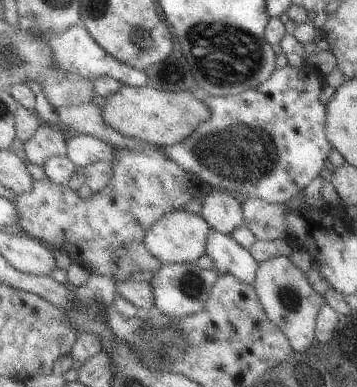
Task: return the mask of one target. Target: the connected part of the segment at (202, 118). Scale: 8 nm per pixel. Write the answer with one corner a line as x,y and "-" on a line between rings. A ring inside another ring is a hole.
125,85
106,99
102,106
103,118
112,129
126,137
144,140
161,147
182,143
211,116
211,109
202,101
202,97
190,91
170,93
146,86

